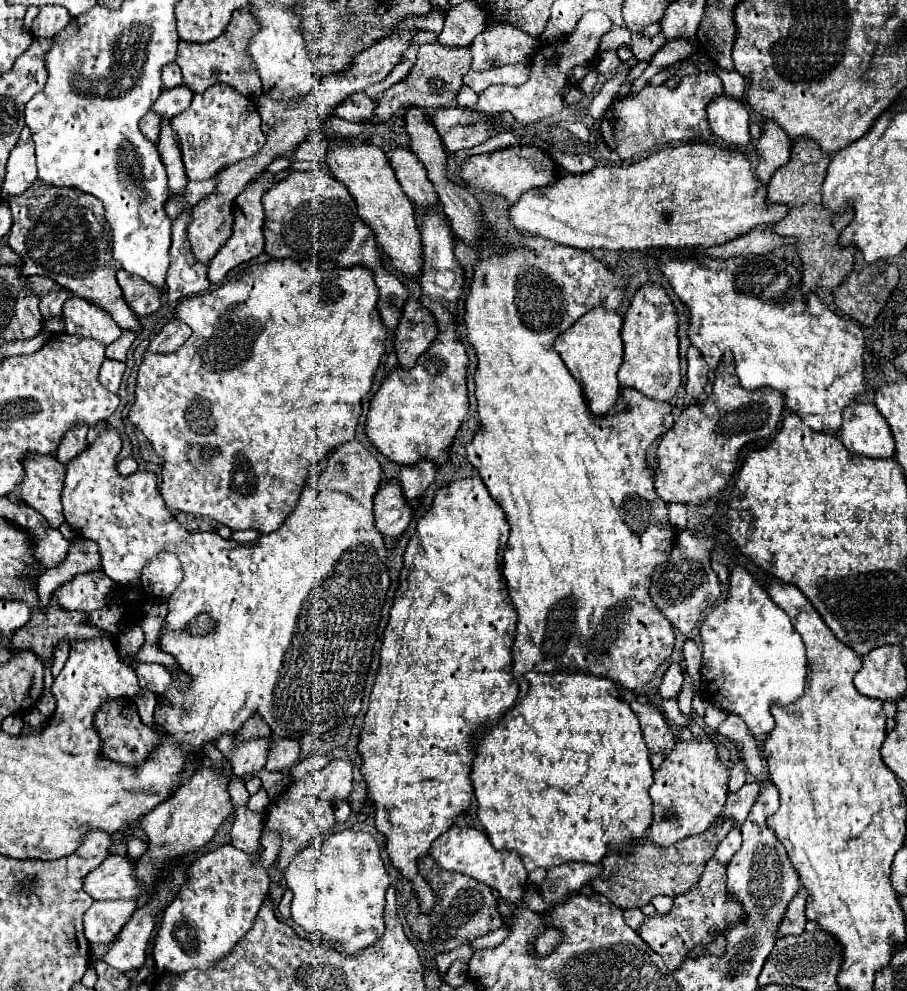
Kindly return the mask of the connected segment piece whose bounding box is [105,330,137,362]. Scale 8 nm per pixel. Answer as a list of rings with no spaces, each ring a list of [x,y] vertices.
[[[123,330],[123,332],[121,332],[121,336],[105,348],[107,358],[113,358],[113,360],[121,360],[121,362],[125,362],[127,350],[129,350],[129,346],[133,344],[135,336],[137,336],[137,334],[135,334],[135,332],[131,332],[131,330]]]

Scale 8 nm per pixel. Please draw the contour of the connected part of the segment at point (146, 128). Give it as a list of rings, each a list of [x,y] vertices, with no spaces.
[[[147,112],[147,114],[141,118],[141,122],[139,122],[141,132],[143,132],[151,142],[157,142],[157,138],[159,138],[159,126],[161,126],[161,120],[159,120],[157,114],[153,114],[153,112]]]

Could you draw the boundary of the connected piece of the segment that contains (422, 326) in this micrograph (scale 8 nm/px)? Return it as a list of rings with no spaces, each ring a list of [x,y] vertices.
[[[409,300],[403,308],[403,318],[393,336],[399,364],[403,368],[411,368],[417,358],[431,346],[435,336],[435,316],[419,300]]]

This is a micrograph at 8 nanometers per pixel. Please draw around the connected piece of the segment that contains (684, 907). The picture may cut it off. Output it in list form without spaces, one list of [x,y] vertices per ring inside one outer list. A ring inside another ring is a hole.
[[[711,858],[699,882],[689,892],[675,898],[675,904],[669,914],[657,914],[641,924],[639,936],[663,958],[663,962],[671,970],[681,964],[681,960],[693,946],[709,944],[719,932],[725,930],[725,926],[741,920],[743,910],[737,902],[729,900],[725,878],[727,878],[725,866],[721,866],[715,858]]]

